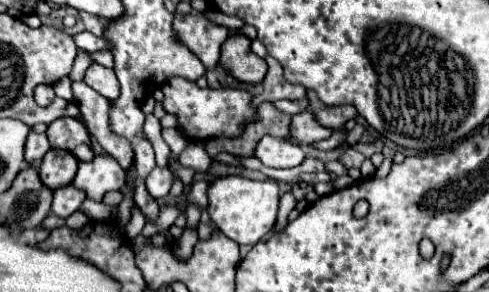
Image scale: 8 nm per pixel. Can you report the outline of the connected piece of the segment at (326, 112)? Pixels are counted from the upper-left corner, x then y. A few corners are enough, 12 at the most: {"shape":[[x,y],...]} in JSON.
{"shape":[[308,90],[310,112],[332,130],[356,116],[352,106],[326,106]]}

